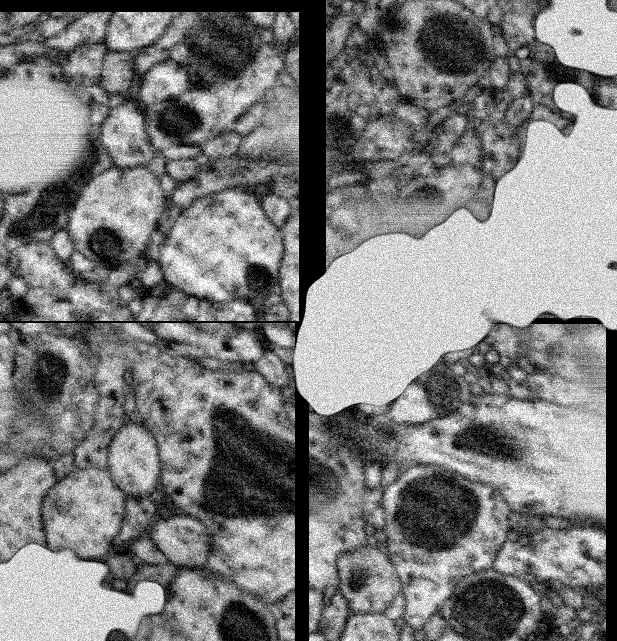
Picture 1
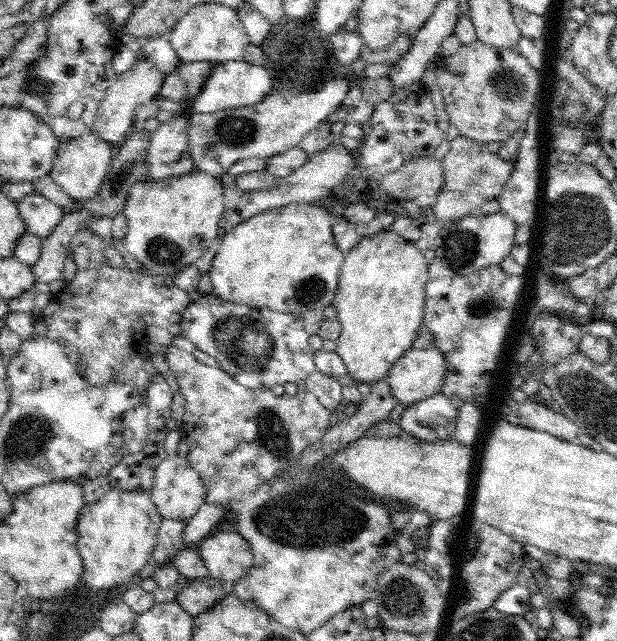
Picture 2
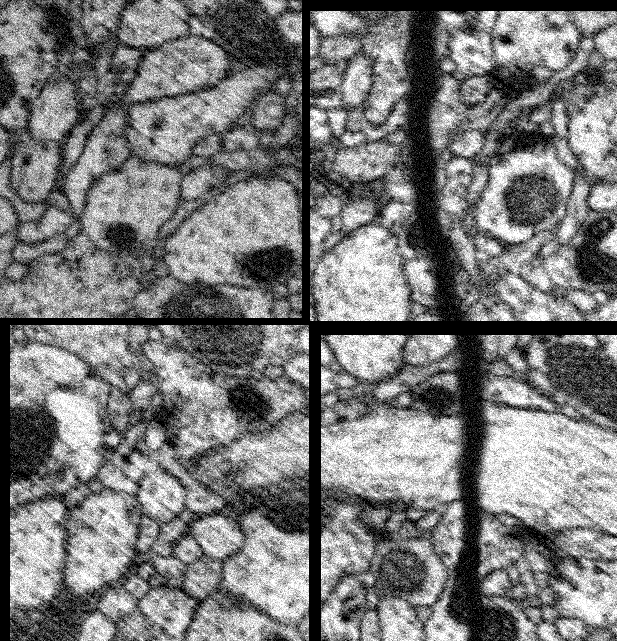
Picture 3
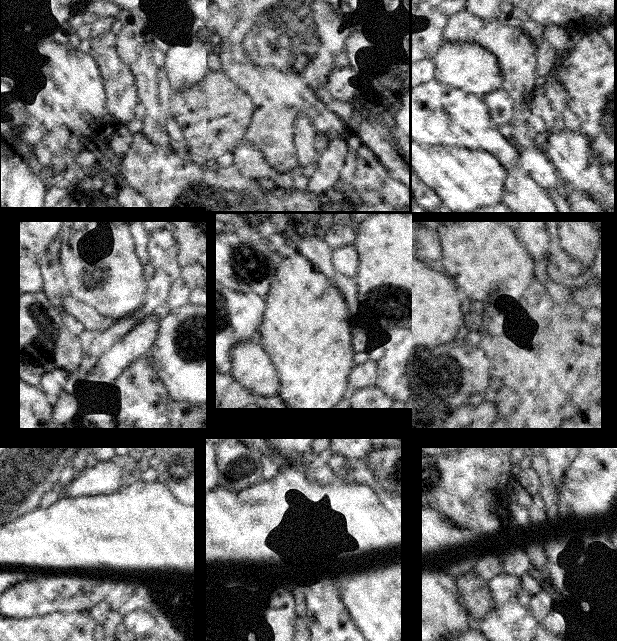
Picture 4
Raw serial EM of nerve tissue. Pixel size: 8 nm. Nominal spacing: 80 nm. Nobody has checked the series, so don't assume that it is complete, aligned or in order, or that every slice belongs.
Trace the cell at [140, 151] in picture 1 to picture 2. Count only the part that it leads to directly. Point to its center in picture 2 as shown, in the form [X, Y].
[169, 155]

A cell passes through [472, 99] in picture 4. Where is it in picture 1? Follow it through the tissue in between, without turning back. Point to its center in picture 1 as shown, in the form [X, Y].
[170, 80]

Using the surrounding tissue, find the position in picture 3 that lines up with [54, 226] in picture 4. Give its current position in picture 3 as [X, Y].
[574, 148]

